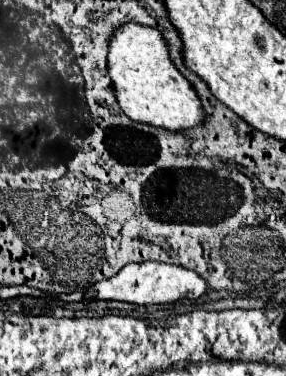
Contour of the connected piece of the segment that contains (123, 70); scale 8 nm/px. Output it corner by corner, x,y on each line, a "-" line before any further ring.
123,23
109,39
107,71
115,87
115,99
133,121
163,127
167,131
187,131
205,119
201,101
191,83
175,69
167,53
167,43
153,27

